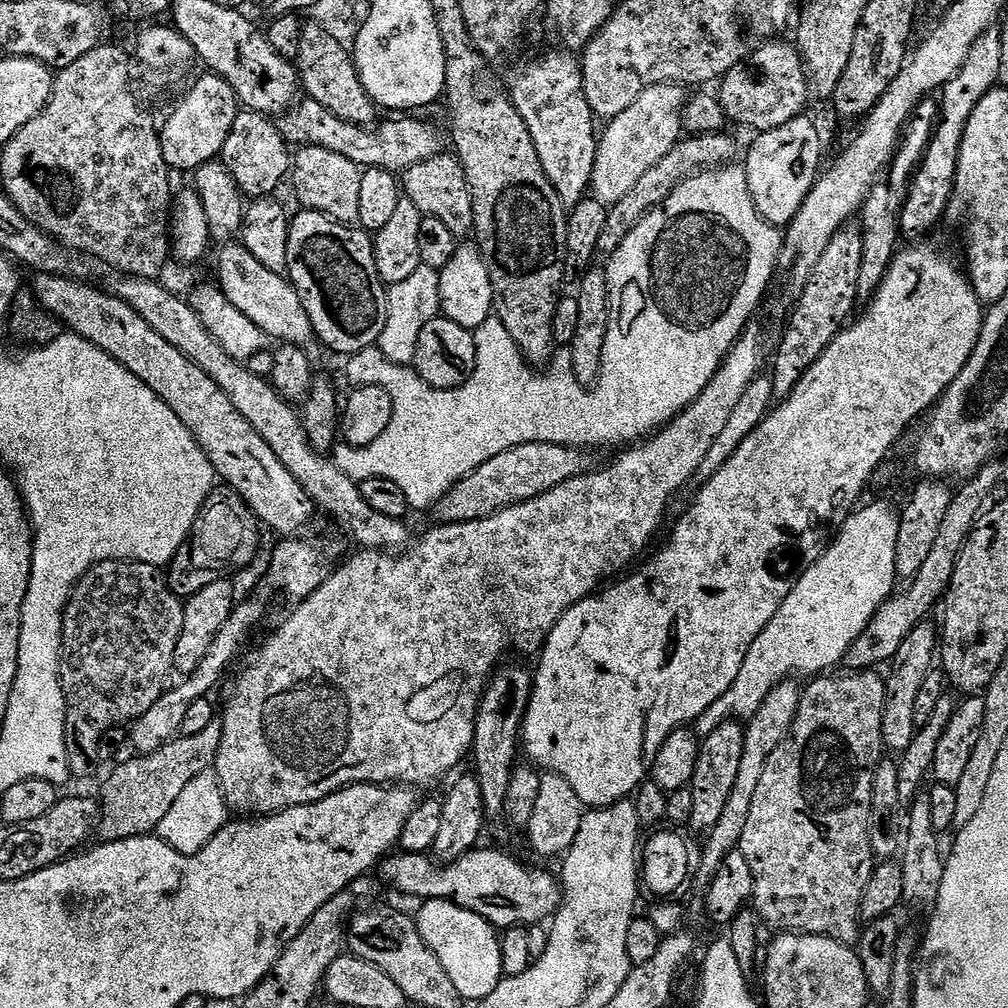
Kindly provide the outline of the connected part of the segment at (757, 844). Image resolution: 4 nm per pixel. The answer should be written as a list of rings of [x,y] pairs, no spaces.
[[[860,670],[855,674],[848,674],[852,676],[832,676],[836,674],[824,674],[819,678],[813,679],[811,681],[812,684],[807,689],[806,687],[800,693],[800,705],[798,706],[798,710],[796,711],[796,717],[794,718],[794,722],[792,723],[792,730],[788,733],[788,737],[780,743],[778,746],[778,750],[774,750],[774,754],[770,754],[770,758],[766,762],[766,770],[762,770],[762,778],[758,782],[758,791],[754,794],[754,806],[750,806],[750,818],[746,818],[746,830],[742,832],[742,838],[740,839],[739,851],[746,858],[746,862],[750,862],[750,870],[754,874],[754,886],[755,890],[752,892],[752,900],[754,901],[754,909],[760,919],[763,921],[765,925],[770,929],[777,928],[775,931],[777,933],[804,933],[806,935],[812,936],[828,936],[831,939],[836,939],[838,942],[842,944],[846,944],[849,946],[855,945],[857,941],[859,941],[862,933],[862,919],[860,914],[860,907],[863,904],[863,896],[865,890],[867,890],[867,884],[871,880],[872,872],[875,871],[878,865],[878,857],[875,852],[872,850],[872,840],[871,840],[871,832],[873,827],[872,822],[872,791],[874,790],[875,784],[875,776],[876,770],[880,765],[882,755],[884,752],[883,747],[883,736],[882,732],[882,718],[884,717],[884,699],[888,696],[888,690],[883,679],[880,680],[876,677],[877,673],[872,670]]]

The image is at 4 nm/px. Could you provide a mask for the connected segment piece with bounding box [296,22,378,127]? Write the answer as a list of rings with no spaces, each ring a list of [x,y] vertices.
[[[315,22],[307,23],[301,34],[301,48],[297,56],[297,71],[305,95],[328,108],[344,121],[367,127],[376,121],[377,105],[362,86],[351,51]]]

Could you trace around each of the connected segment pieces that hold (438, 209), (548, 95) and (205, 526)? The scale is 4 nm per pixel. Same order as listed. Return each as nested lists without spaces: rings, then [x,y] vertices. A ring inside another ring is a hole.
[[[441,154],[430,158],[429,161],[410,166],[402,176],[402,192],[425,217],[438,219],[456,237],[473,235],[476,226],[474,198],[468,185],[466,170],[455,155]]]
[[[567,50],[555,51],[548,52],[541,60],[518,69],[512,76],[510,95],[518,114],[522,114],[522,122],[526,122],[526,130],[530,130],[530,138],[534,138],[534,150],[538,150],[538,158],[542,162],[542,170],[546,170],[546,178],[550,178],[554,190],[565,206],[575,206],[589,195],[592,187],[598,143],[598,120],[592,115],[590,102],[586,102],[581,61]]]
[[[213,487],[207,504],[201,508],[200,516],[192,527],[192,535],[188,537],[187,544],[167,569],[172,593],[181,598],[196,596],[212,583],[231,577],[231,572],[254,563],[260,552],[260,532],[262,533],[260,519],[233,488]]]

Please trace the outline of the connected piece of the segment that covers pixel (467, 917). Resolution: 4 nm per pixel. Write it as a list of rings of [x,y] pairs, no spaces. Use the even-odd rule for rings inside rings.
[[[432,899],[425,901],[418,914],[417,928],[423,940],[438,955],[438,960],[454,982],[461,999],[487,1001],[503,980],[504,966],[500,934],[488,920],[473,911],[458,906],[451,900]]]

